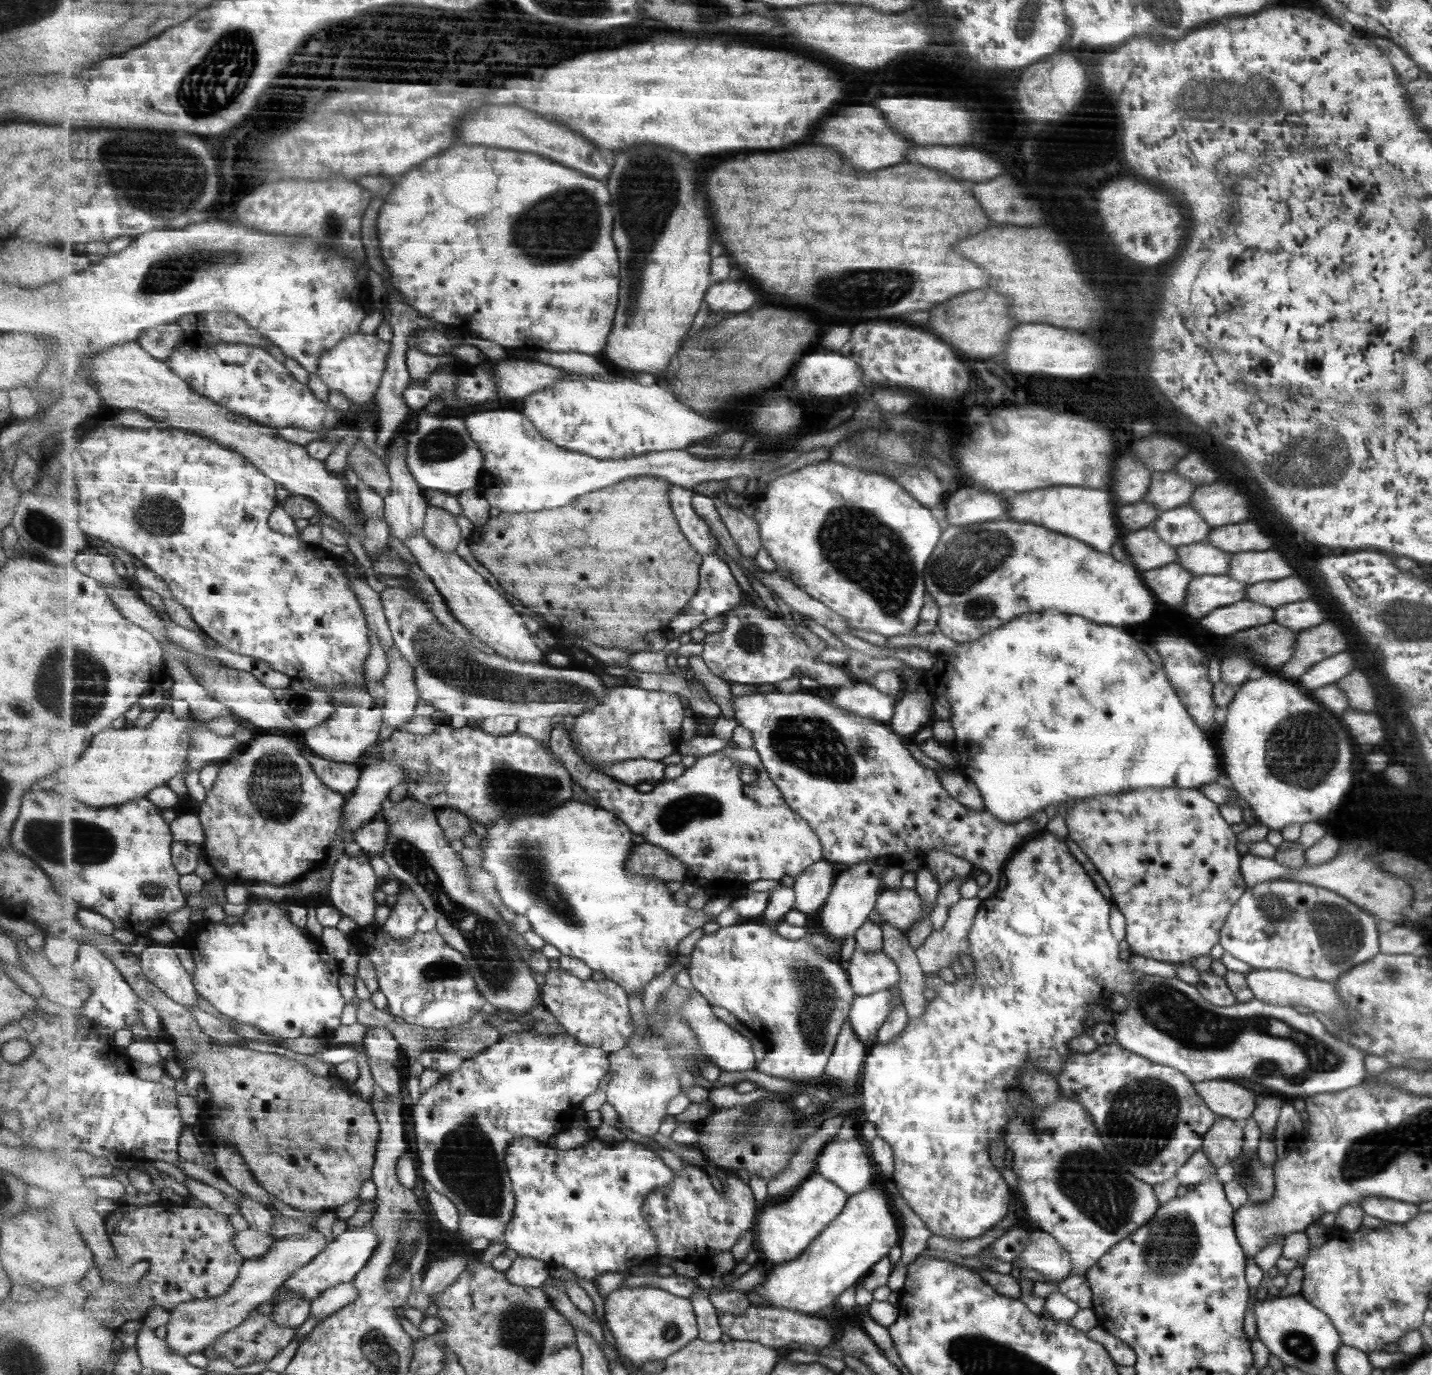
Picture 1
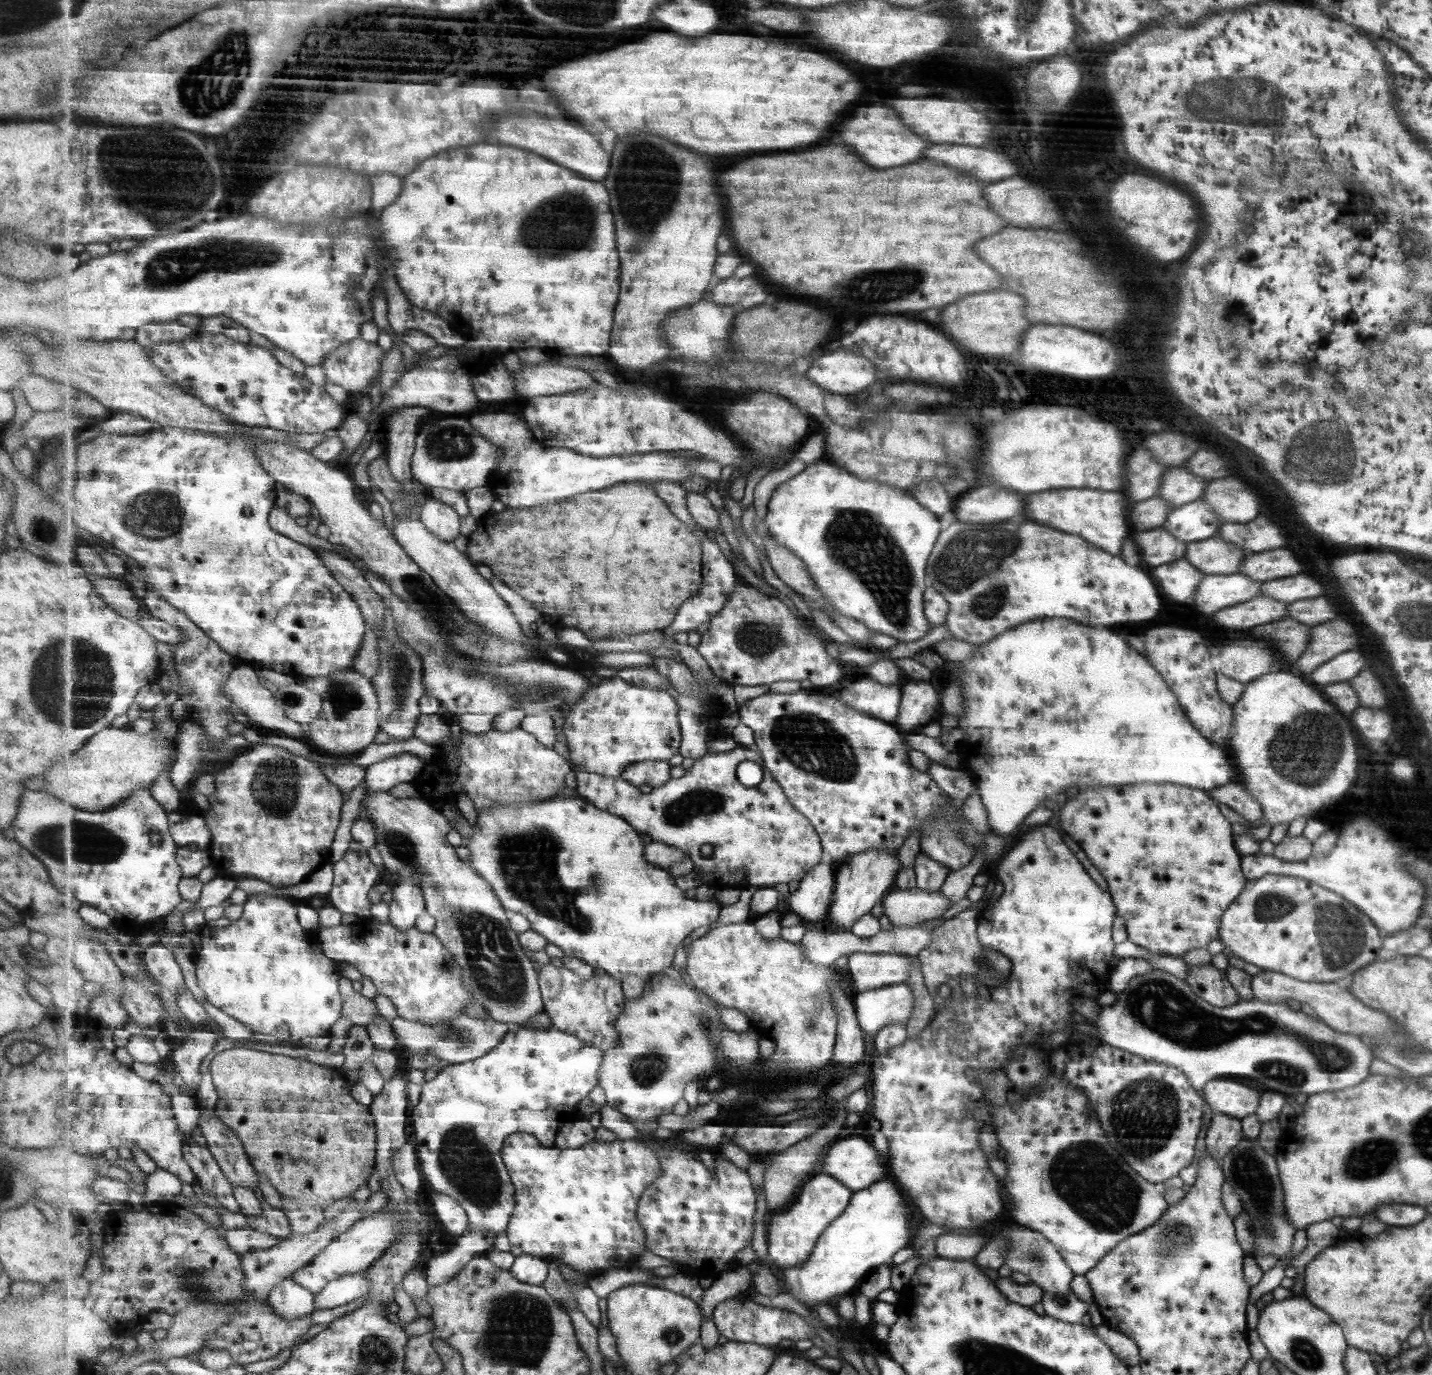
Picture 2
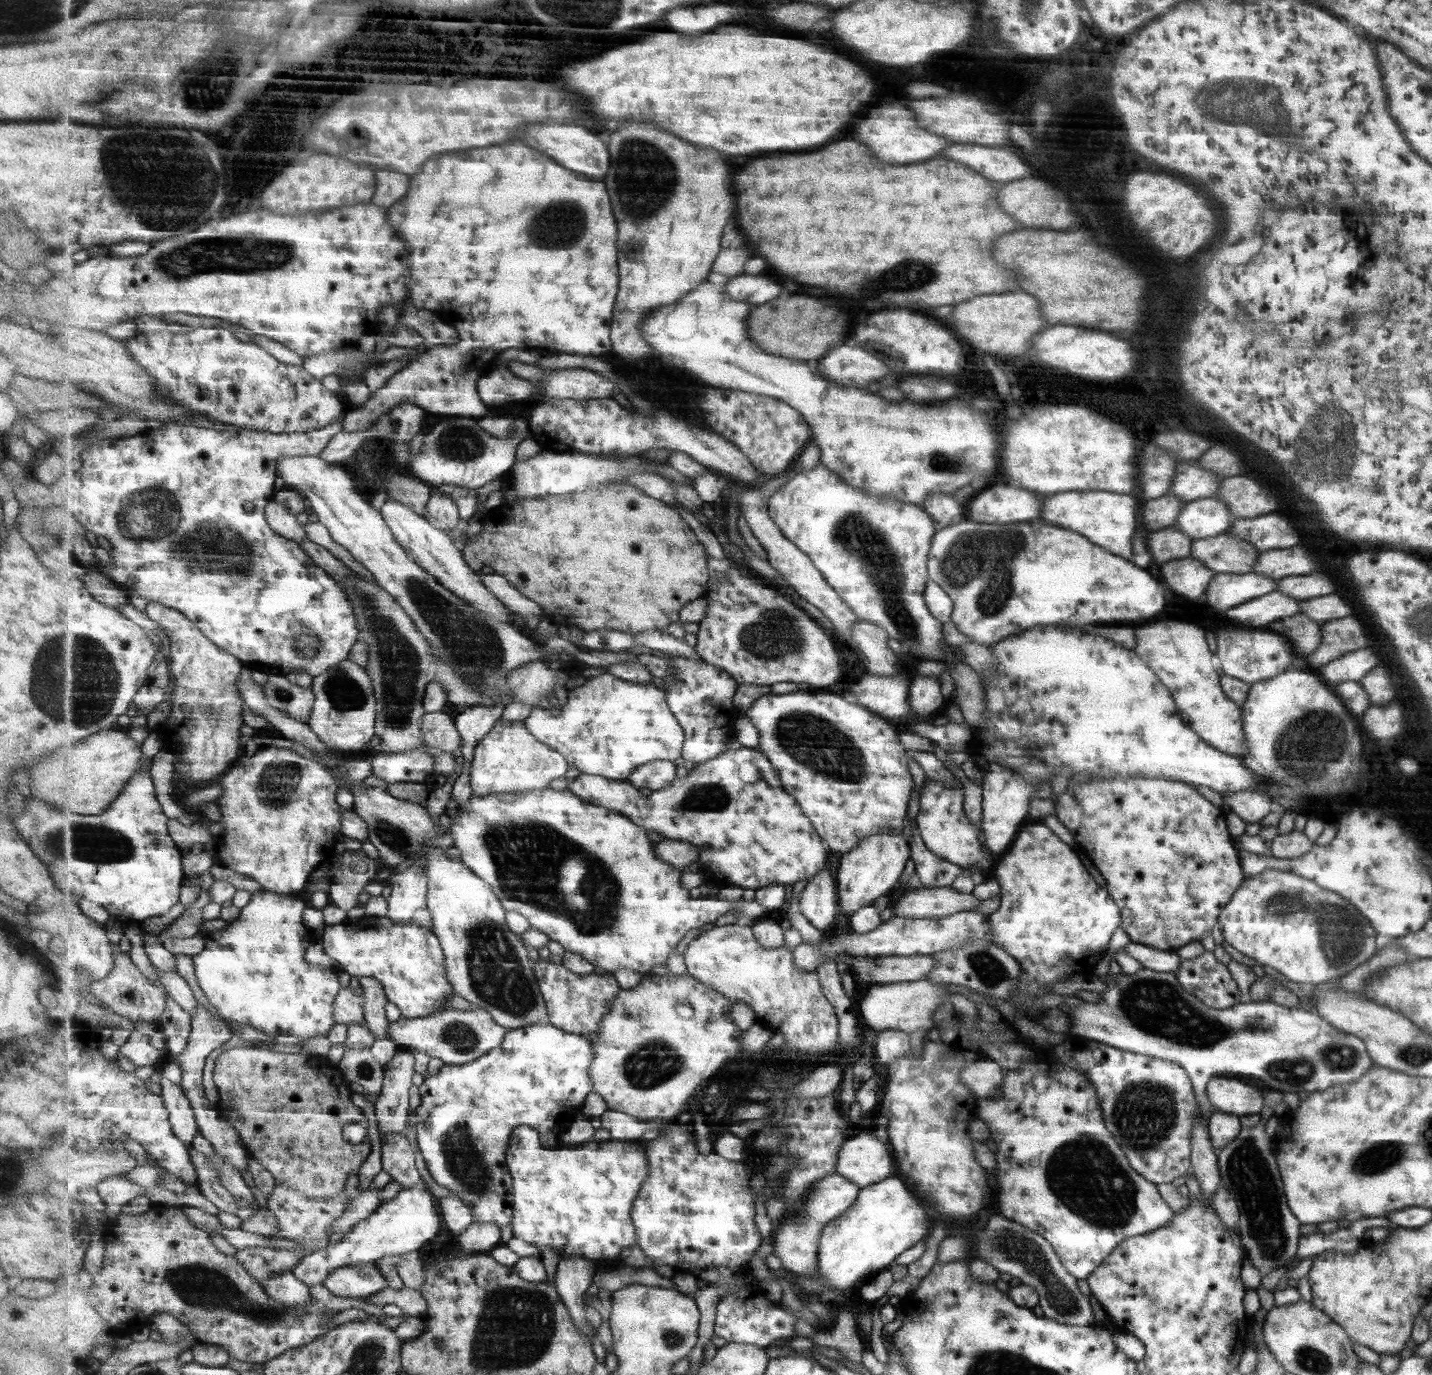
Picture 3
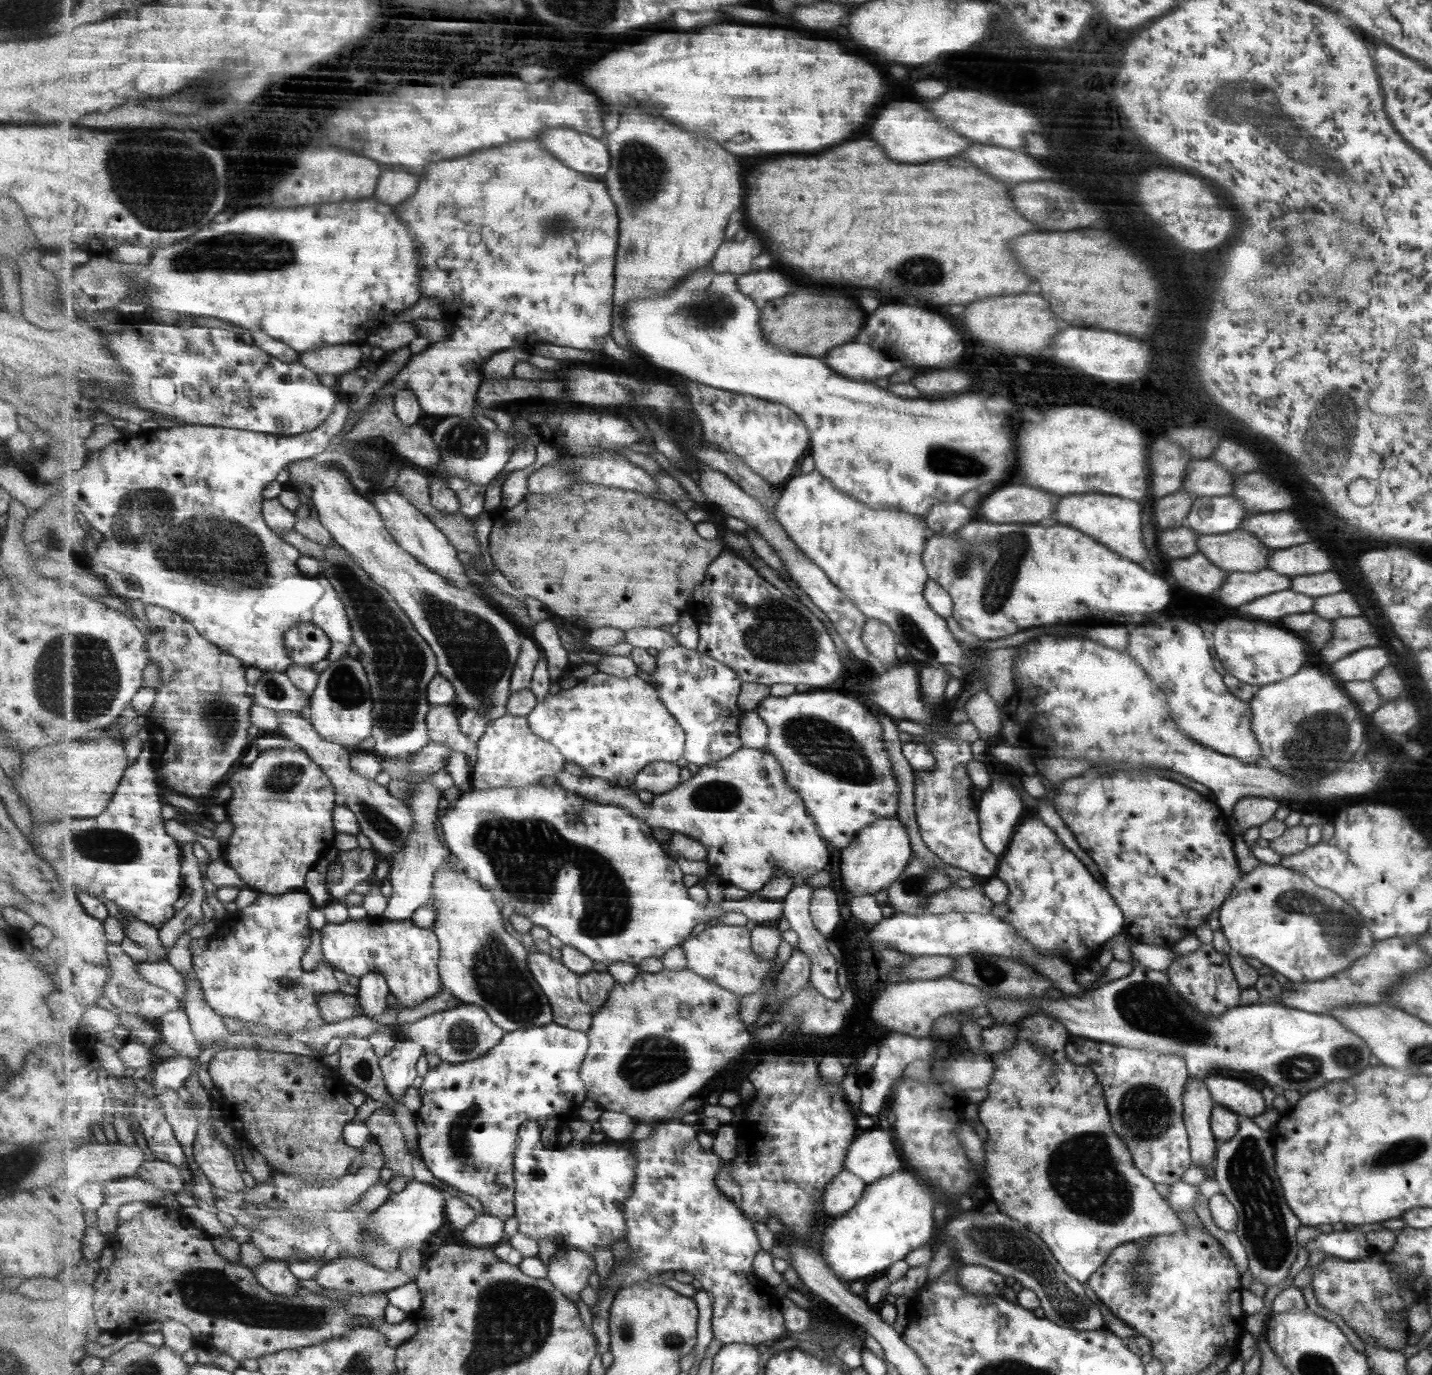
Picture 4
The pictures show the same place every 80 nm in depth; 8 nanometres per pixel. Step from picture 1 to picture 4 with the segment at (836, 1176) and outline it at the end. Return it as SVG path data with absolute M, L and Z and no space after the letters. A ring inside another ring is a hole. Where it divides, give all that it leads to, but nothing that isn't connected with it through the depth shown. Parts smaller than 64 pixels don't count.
M866 1130L860 1134L847 1153L846 1170L871 1184L878 1179L890 1176L901 1168L895 1142L889 1134L877 1130Z

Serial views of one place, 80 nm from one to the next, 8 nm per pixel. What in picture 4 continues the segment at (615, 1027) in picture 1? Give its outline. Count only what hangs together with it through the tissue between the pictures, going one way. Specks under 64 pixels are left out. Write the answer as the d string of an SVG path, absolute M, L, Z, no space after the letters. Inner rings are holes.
M528 948L528 951L530 969L554 1007L554 1022L569 1029L589 1033L595 1016L601 1012L601 1008L605 1006L616 987L615 977L608 971L579 974L567 968L561 960L554 960L550 955L545 955L536 949Z

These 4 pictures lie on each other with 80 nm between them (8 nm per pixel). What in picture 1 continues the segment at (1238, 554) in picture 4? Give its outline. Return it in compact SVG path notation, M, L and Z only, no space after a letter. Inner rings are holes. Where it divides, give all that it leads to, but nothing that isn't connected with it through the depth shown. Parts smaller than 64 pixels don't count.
M1206 541L1175 547L1175 555L1177 565L1191 573L1191 577L1225 575L1231 560L1231 554L1211 547Z

